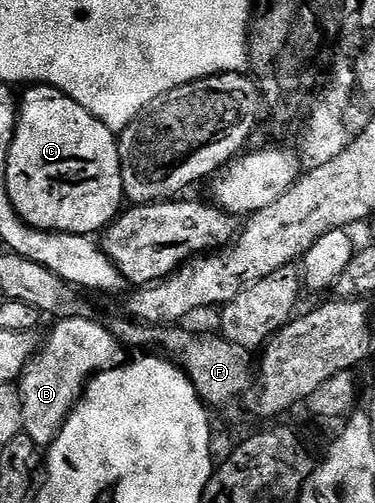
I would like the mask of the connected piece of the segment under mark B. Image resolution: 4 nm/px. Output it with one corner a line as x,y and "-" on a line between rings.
67,317
56,322
57,325
44,338
37,354
29,360
29,365
19,378
19,388
23,399
23,427
24,436
29,437
36,445
48,447
59,435
65,425
70,411
81,399
85,386
90,380
102,373
104,369
111,369
122,360
123,346
117,342
115,335
111,335
108,324
97,322
90,317

